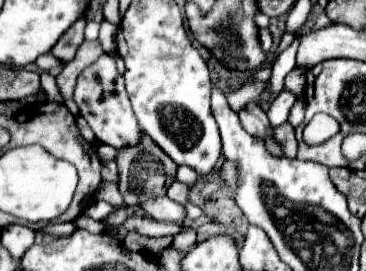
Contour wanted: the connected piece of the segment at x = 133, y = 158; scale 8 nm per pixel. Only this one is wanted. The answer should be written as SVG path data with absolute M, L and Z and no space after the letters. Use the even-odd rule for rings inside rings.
M141 134L141 142L137 146L127 146L117 154L117 168L119 168L119 192L127 206L135 206L145 202L145 198L165 196L165 190L175 180L177 164L147 136Z

